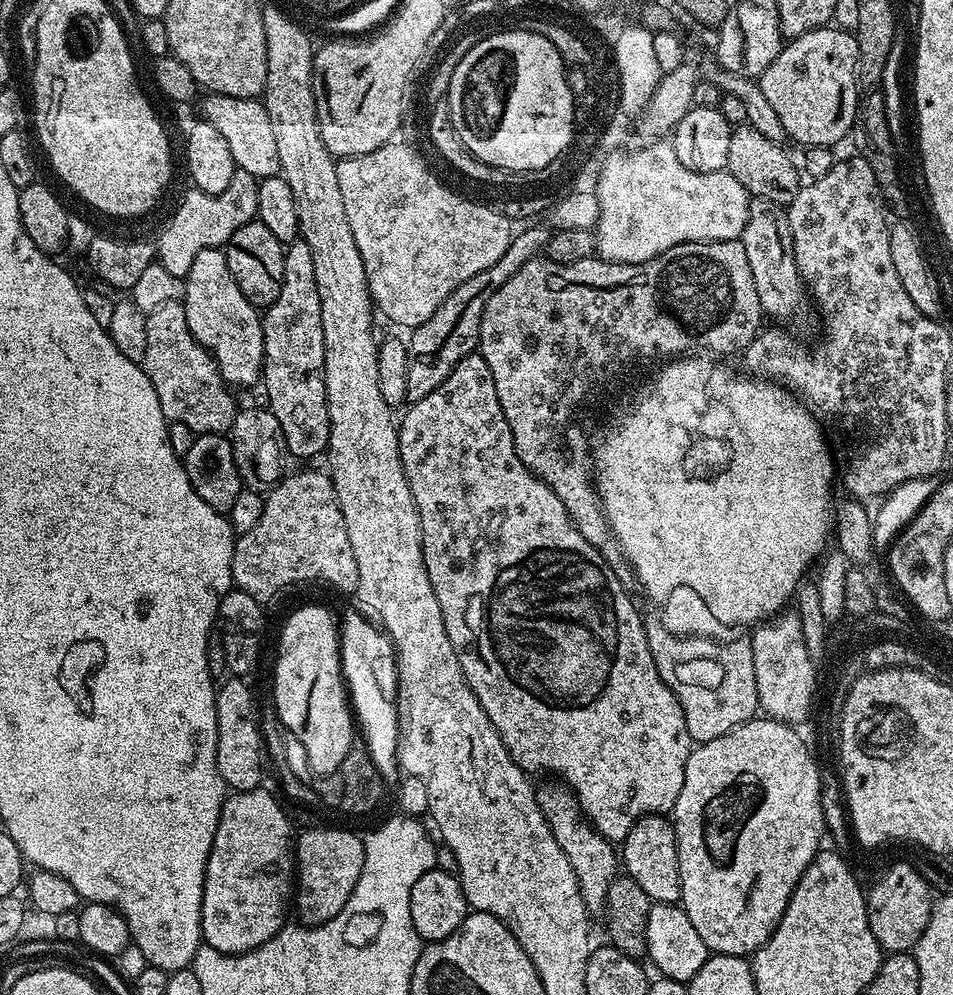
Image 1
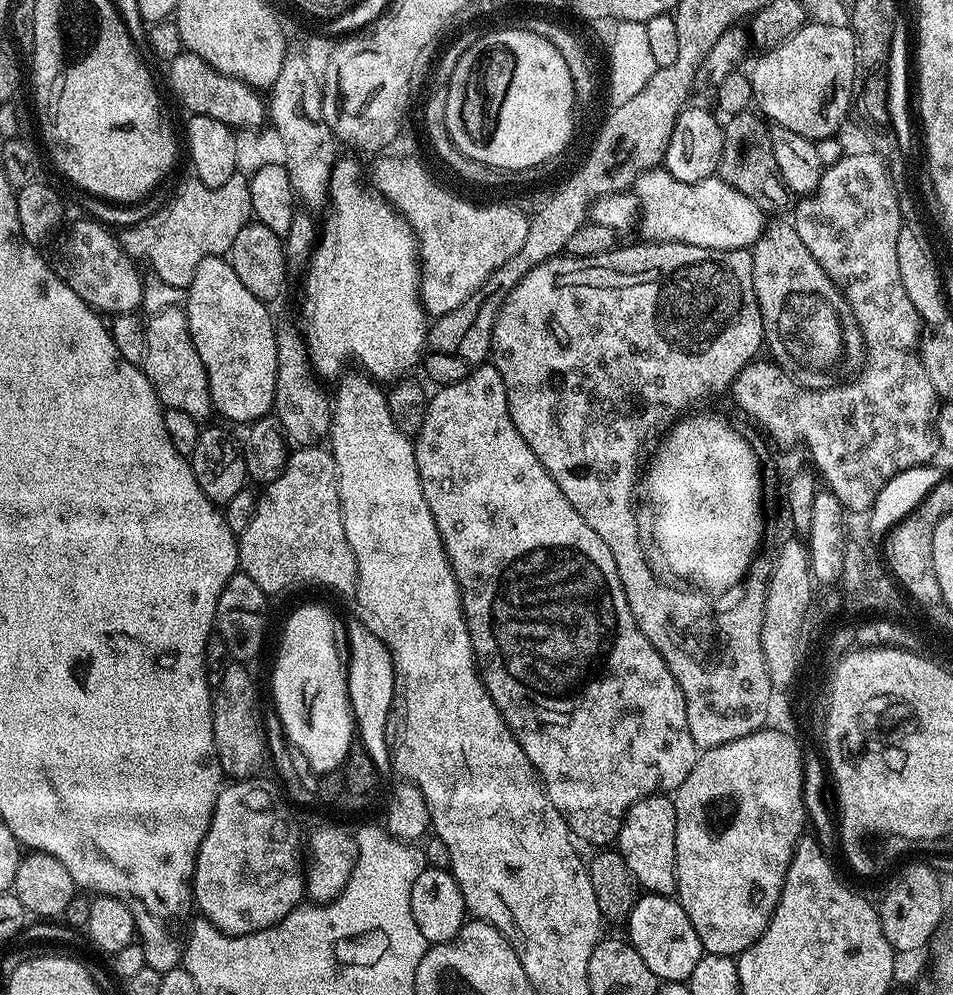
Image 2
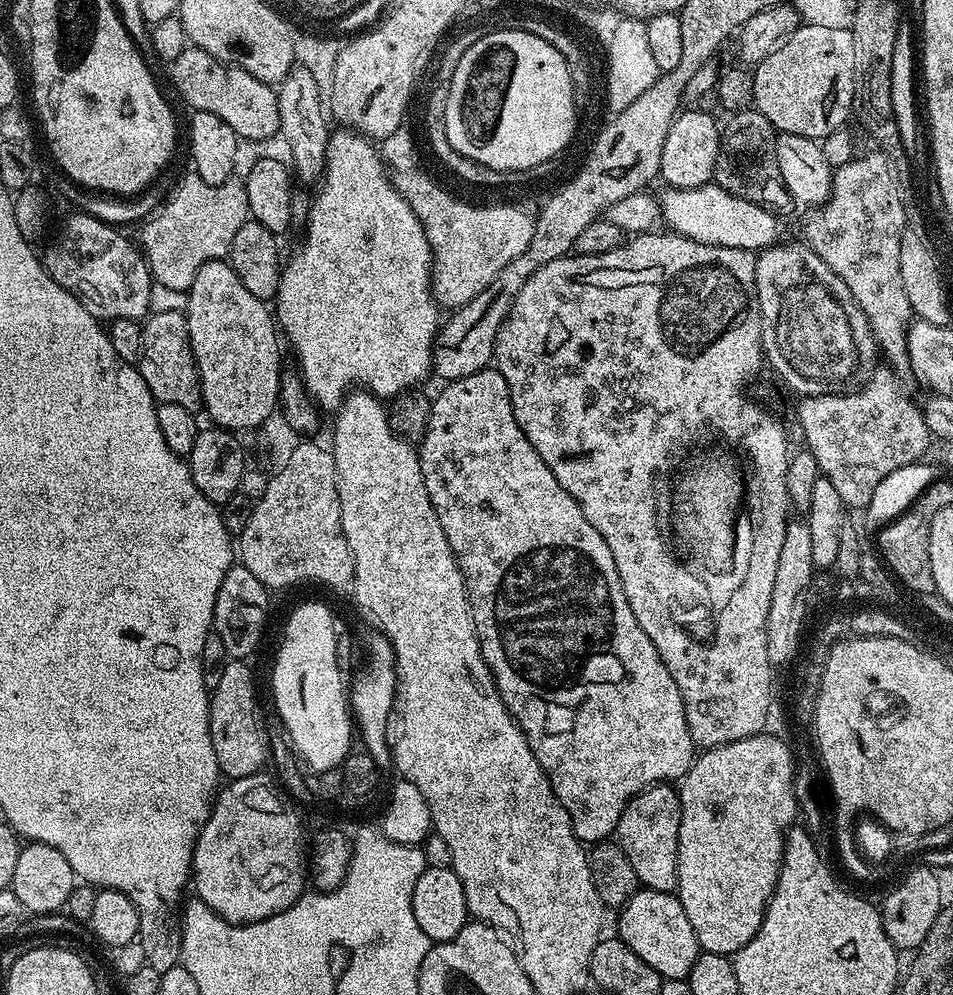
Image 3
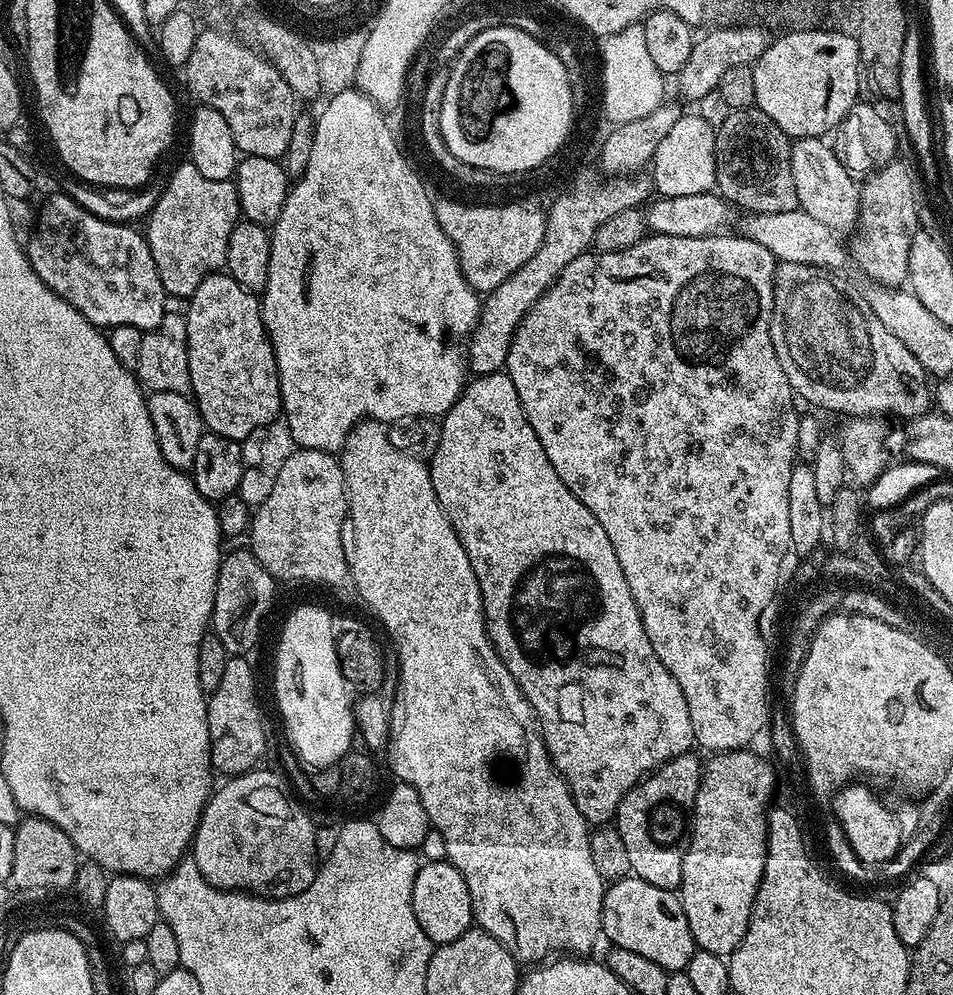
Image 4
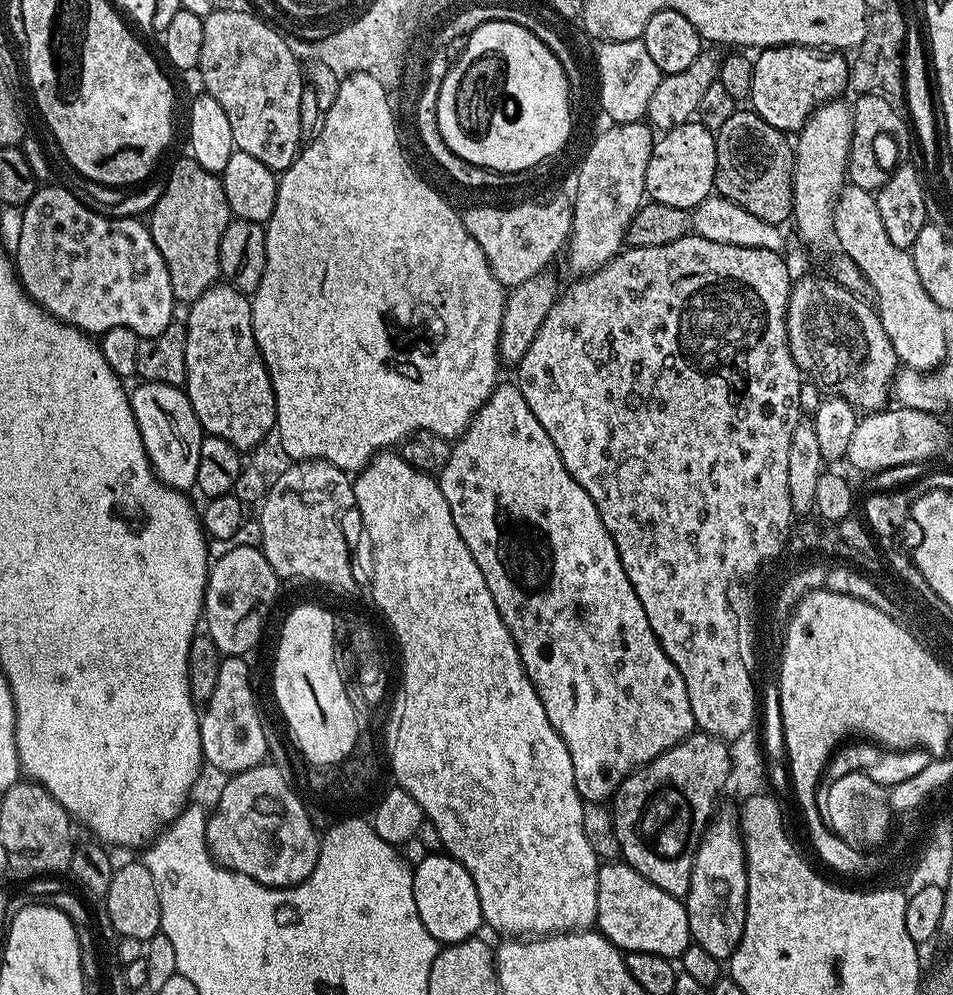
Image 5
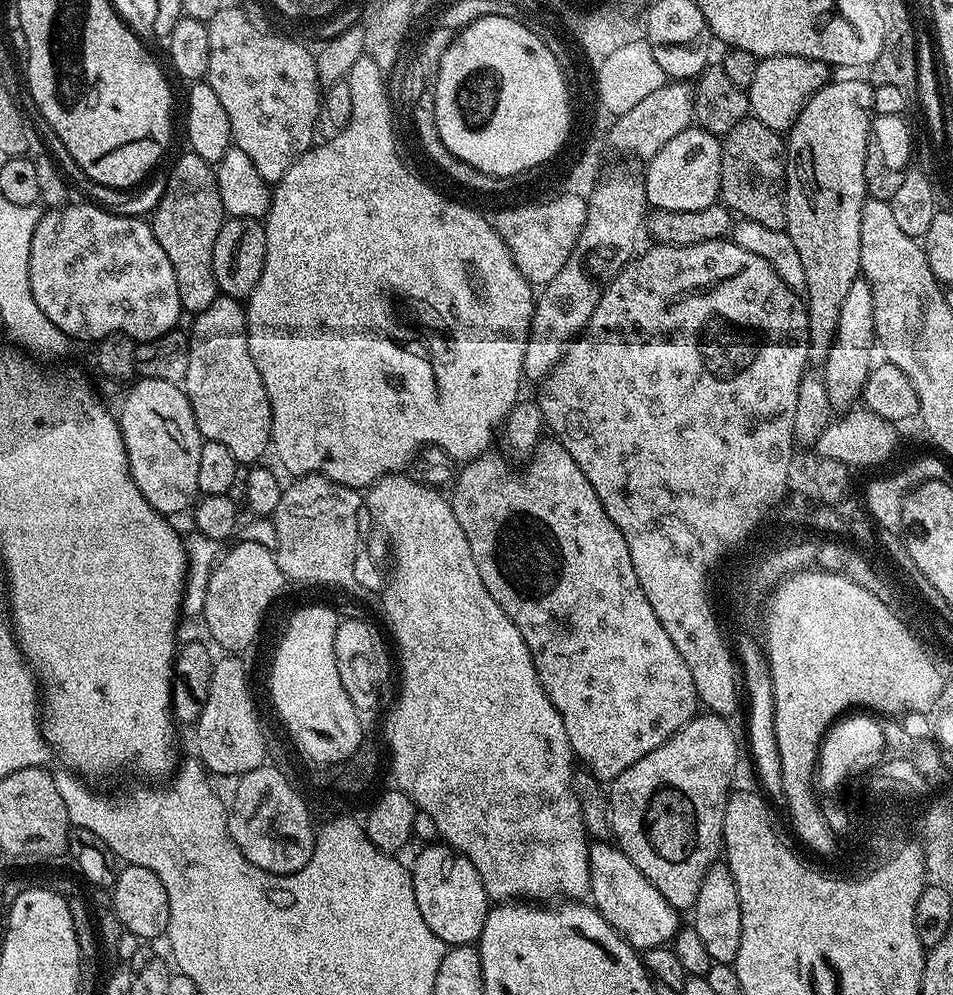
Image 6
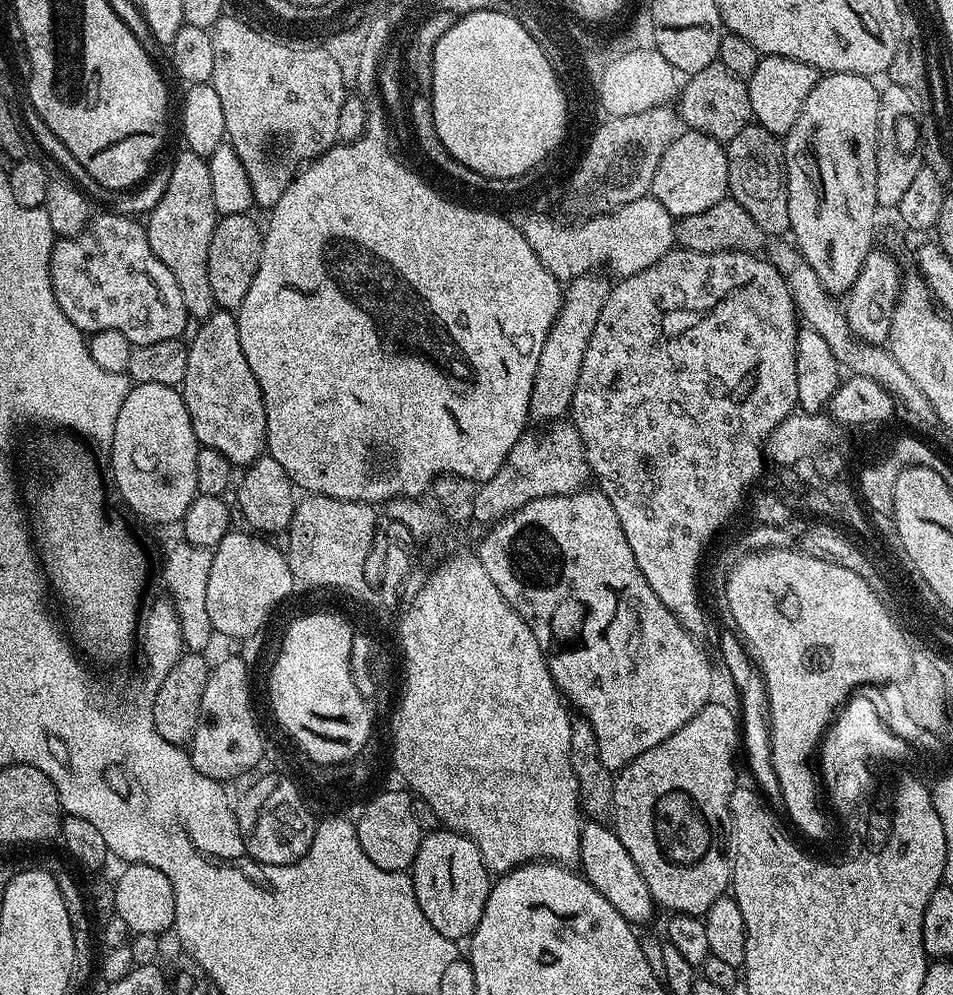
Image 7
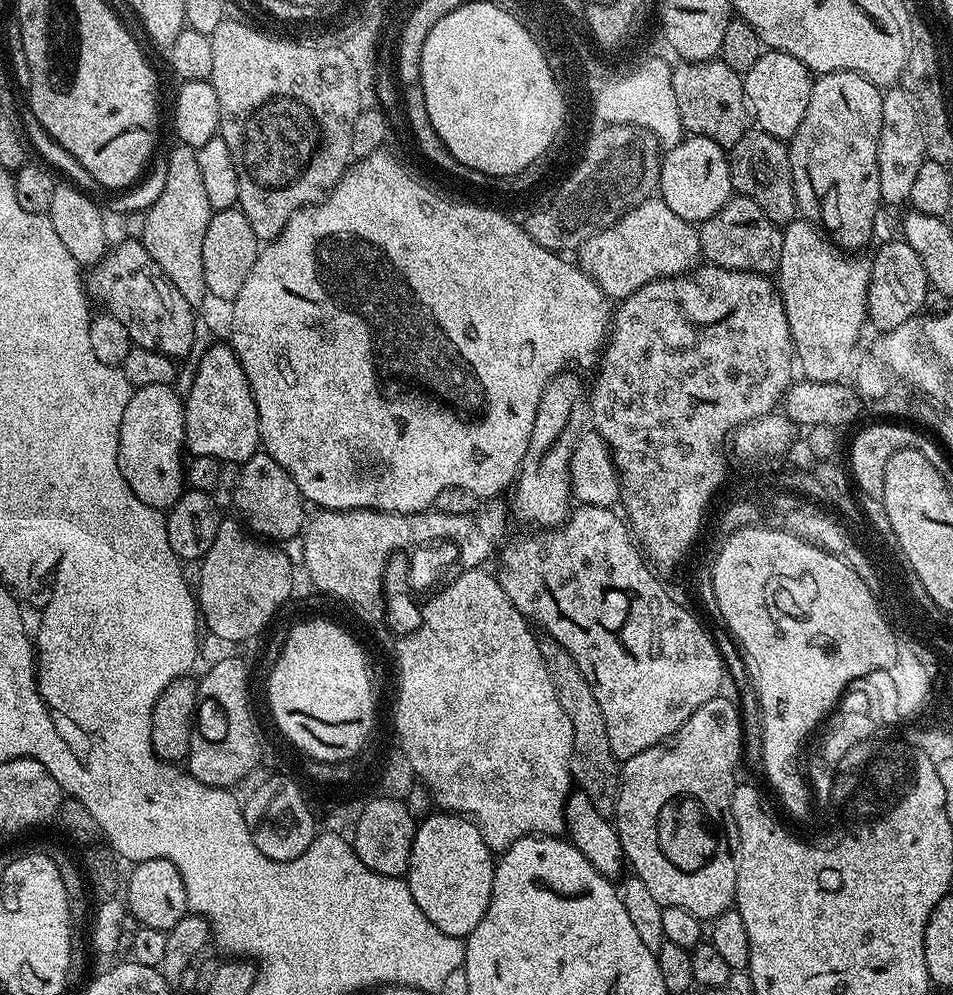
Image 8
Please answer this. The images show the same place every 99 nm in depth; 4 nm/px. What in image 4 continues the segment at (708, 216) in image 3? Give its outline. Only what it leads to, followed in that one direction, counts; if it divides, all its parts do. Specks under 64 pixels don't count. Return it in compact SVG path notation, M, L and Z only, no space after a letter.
M797 210L795 212L783 212L782 214L748 214L743 217L743 235L748 236L754 242L766 246L770 254L774 254L777 261L785 264L813 264L819 268L829 270L844 270L850 264L850 252L847 247L840 245L841 240L837 233L827 228L812 218L810 214Z

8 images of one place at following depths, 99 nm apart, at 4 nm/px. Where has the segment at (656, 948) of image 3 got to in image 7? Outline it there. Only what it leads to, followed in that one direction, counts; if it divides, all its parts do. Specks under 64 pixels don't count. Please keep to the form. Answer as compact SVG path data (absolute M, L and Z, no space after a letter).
M585 823L580 830L580 858L578 861L582 874L592 883L594 890L622 914L629 924L641 926L652 916L654 901L650 894L650 886L646 886L646 878L638 874L638 866L634 866L634 858L626 854L626 846L616 837L615 831L606 824Z

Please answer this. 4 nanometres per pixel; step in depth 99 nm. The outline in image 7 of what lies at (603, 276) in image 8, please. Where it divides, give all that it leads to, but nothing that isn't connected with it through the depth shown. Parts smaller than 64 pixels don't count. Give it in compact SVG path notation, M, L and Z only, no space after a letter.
M651 194L611 214L589 216L580 229L563 228L558 222L536 219L528 223L527 230L526 242L530 242L534 254L538 254L538 262L561 282L589 275L599 269L596 268L599 264L608 264L613 277L633 276L646 270L646 266L654 266L654 262L672 251L676 244L676 220Z

